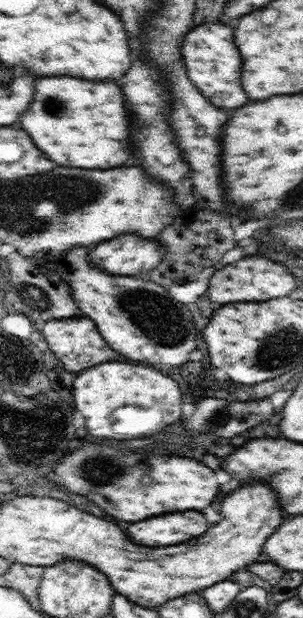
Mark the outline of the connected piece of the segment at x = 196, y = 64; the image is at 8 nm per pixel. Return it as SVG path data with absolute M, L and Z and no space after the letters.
M207 22L199 24L183 35L180 53L185 63L188 80L198 87L198 91L216 107L238 109L248 103L248 95L242 89L242 59L234 43L234 29L222 23Z

